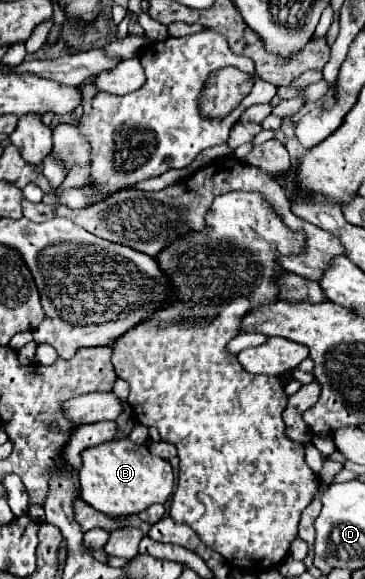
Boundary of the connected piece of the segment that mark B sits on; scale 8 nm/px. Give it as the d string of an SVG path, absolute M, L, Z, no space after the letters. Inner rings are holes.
M130 439L90 447L86 453L82 453L82 461L80 497L108 517L138 515L154 503L164 505L174 491L172 465L160 457L154 457L146 445L136 445Z

